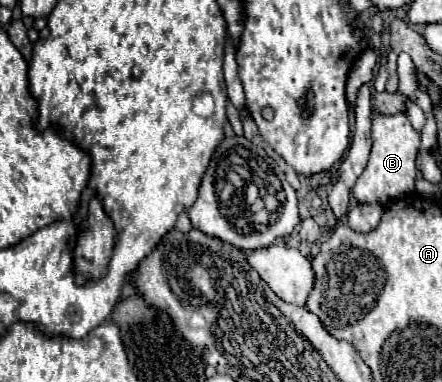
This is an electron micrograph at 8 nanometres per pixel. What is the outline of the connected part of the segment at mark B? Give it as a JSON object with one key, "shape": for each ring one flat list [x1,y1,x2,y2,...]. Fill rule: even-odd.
{"shape":[[373,111,371,113,371,139,373,139,373,149,369,155,369,163,365,171,359,175,351,193,359,203,389,205,415,191,415,175,417,175,415,157,421,145,421,135,411,127,405,113,381,115]]}

